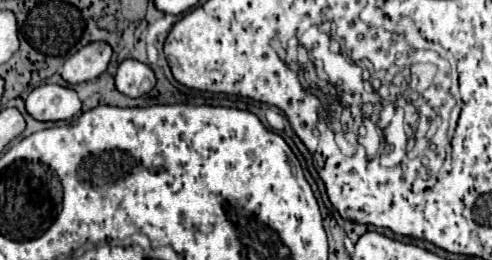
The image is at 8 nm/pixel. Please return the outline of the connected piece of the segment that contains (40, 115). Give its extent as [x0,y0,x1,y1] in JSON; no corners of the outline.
[26,85,82,121]

